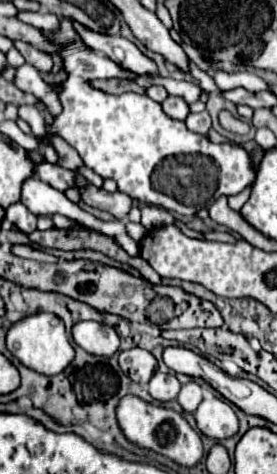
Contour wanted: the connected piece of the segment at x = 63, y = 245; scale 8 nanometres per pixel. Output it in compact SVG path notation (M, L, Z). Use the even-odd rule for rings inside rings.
M48 229L48 231L34 231L30 233L30 241L36 243L42 249L62 249L62 251L78 251L78 249L94 249L110 259L116 259L120 263L126 263L140 271L142 279L150 281L152 285L160 283L160 275L150 267L144 265L144 259L130 257L116 245L110 237L104 237L102 233L88 231L88 229Z

